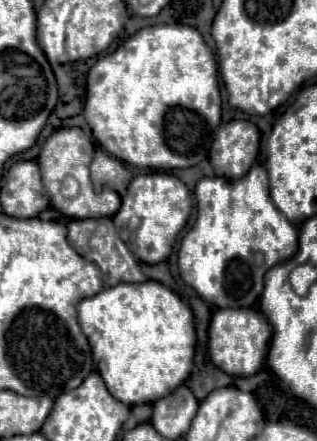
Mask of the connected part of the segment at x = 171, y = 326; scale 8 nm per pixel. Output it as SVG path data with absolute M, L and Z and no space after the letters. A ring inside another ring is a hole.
M146 280L142 284L120 282L112 288L104 288L102 292L84 298L78 304L78 322L82 332L86 334L92 346L94 364L104 378L108 392L116 396L116 400L134 406L144 402L154 402L160 396L176 390L192 370L194 346L196 346L196 330L192 310L160 282Z

